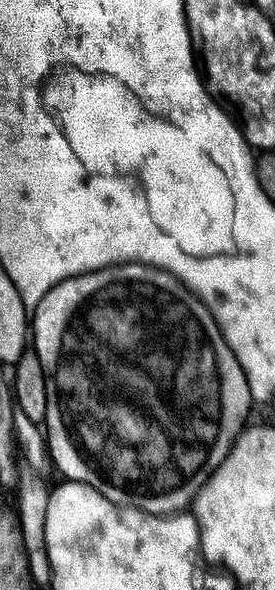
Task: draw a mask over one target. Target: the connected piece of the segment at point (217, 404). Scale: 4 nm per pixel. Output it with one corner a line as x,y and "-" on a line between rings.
126,263
124,265
108,265
106,269
95,269
90,273
80,273
78,277
72,277
66,281
61,281
55,287
51,287
51,291
47,291
47,295
43,295
43,299
38,303
31,313
31,349
37,354
39,363
43,369
45,376
45,386
47,387
47,415
43,422
43,441
46,441
47,452
51,458
52,464
57,464
57,469
62,474
64,480
77,481
86,487
102,487
101,485
110,485
113,489
126,489
129,493
165,493
168,489
177,489
184,483
188,477
193,477
201,469
201,464
209,457
209,452
213,449
213,444
218,441
222,447
228,447
237,440
237,434
246,428
249,417
249,405
254,404
253,396
249,390
247,383
247,375
243,375
243,367
239,367
239,359
231,351
231,347
227,347
227,343
223,339
221,329
215,323
215,319
210,315
208,307
198,299
195,294
190,293
178,278
166,273
164,269
154,269
151,265
143,265
140,263

